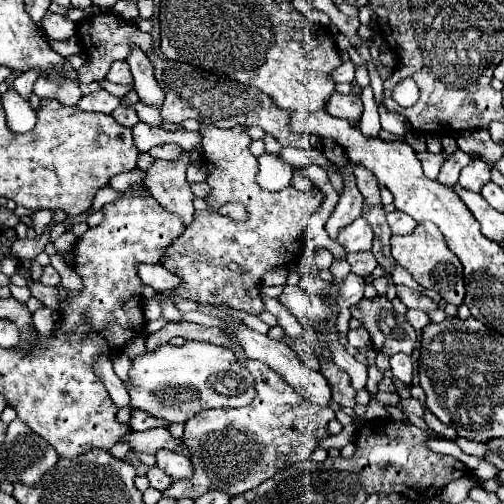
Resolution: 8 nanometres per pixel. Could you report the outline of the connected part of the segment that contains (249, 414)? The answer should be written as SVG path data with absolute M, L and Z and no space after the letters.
M249 358L243 364L255 376L257 396L245 408L211 408L211 410L203 410L187 420L185 440L187 440L187 448L191 452L191 462L195 464L195 476L191 480L173 482L163 492L163 496L193 498L195 500L209 490L225 490L229 494L247 492L247 490L259 486L261 482L265 482L267 478L271 478L273 474L277 474L279 470L291 466L295 462L307 460L313 454L319 440L323 436L327 436L325 426L331 418L335 418L335 412L331 408L315 406L313 402L305 400L301 394L295 392L295 388L291 388L283 380L283 376L279 376L279 372L275 372L267 364L263 364L259 360L249 360Z

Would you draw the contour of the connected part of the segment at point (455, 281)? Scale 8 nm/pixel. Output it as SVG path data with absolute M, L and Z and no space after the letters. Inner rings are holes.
M431 222L419 224L415 232L407 236L391 236L391 256L399 266L403 266L423 288L431 288L449 304L463 304L465 298L465 278L461 260L449 250L443 234Z

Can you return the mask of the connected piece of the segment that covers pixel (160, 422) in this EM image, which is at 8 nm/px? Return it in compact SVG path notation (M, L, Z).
M135 410L135 412L131 412L131 422L129 422L129 426L131 428L135 428L135 430L139 430L139 432L143 432L143 430L151 430L151 428L157 428L157 426L171 426L167 420L163 420L163 418L157 418L157 416L151 416L149 412L145 412L145 410Z

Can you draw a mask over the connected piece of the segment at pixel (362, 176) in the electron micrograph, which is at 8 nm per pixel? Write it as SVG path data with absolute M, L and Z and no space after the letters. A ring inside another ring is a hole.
M359 166L353 168L353 174L355 174L357 188L359 188L359 192L361 192L363 198L365 198L363 208L371 208L371 206L381 204L379 182L375 180L375 176L371 176L371 172L365 172L365 168L359 168Z

